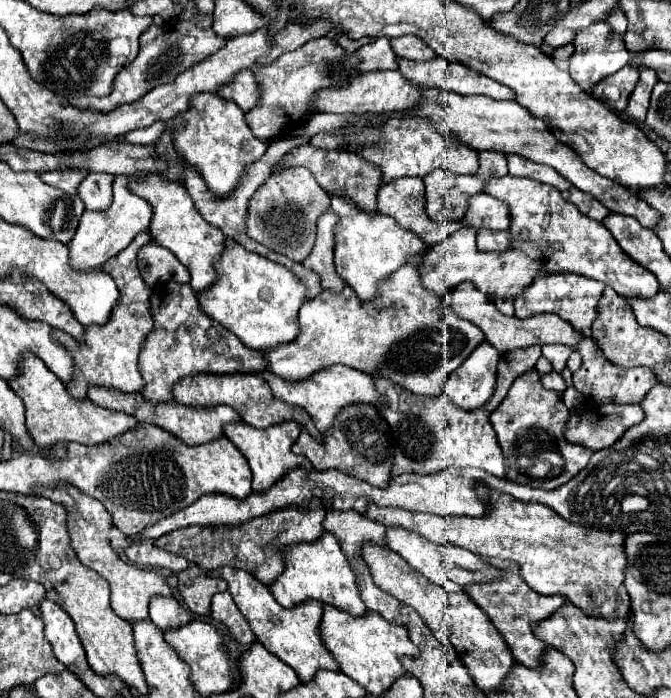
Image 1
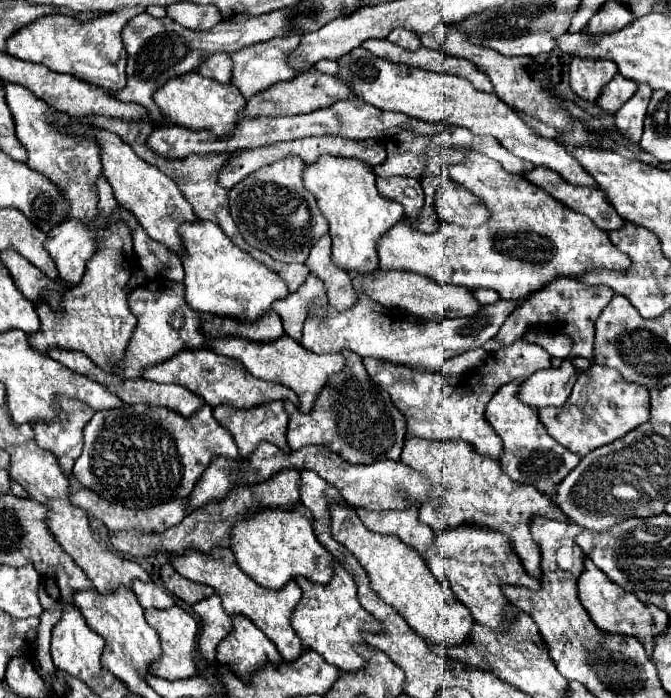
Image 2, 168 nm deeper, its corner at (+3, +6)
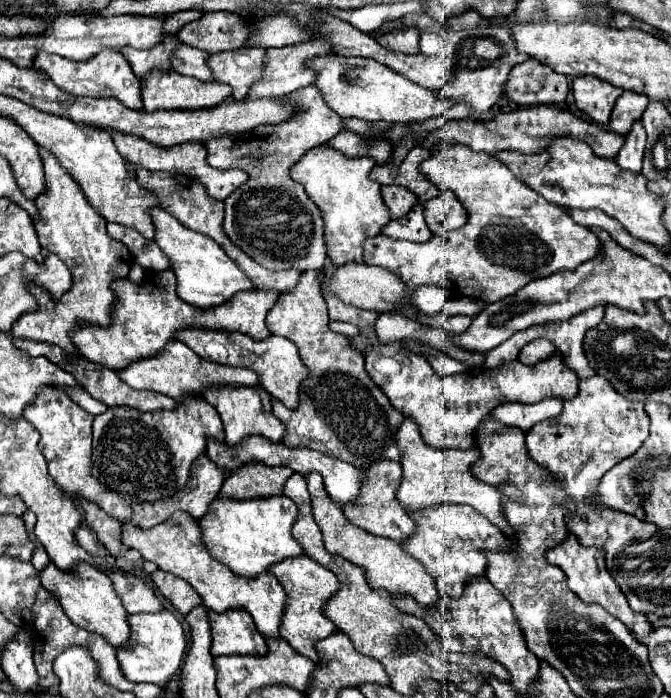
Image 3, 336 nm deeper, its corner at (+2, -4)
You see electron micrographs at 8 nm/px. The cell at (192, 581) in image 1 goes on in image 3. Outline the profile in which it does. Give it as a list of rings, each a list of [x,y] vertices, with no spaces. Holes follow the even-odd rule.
[[[161,569],[153,571],[153,573],[151,573],[151,579],[153,579],[153,583],[157,585],[159,593],[161,593],[165,599],[169,599],[179,613],[187,615],[193,607],[201,605],[201,597],[197,595],[197,591],[195,591],[185,579],[177,577],[177,575],[173,575],[173,573],[165,573],[165,571],[161,571]]]

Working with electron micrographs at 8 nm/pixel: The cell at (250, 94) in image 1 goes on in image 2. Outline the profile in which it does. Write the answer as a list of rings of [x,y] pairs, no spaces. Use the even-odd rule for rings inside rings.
[[[216,53],[208,61],[204,61],[204,65],[200,65],[198,73],[204,77],[210,77],[222,85],[230,85],[230,81],[232,81],[232,59],[228,53]]]

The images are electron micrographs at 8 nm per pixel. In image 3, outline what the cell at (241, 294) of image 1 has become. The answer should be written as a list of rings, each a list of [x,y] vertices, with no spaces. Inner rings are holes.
[[[153,207],[151,219],[155,225],[155,243],[169,257],[173,273],[177,275],[177,295],[199,309],[217,307],[231,299],[231,293],[251,289],[251,279],[227,257],[227,253],[207,235],[195,233],[193,229],[181,225],[173,215],[161,207]]]

